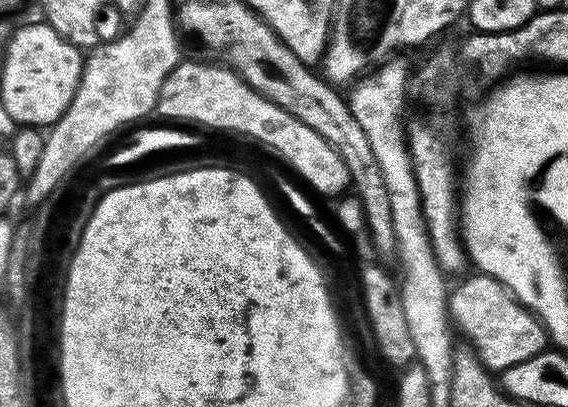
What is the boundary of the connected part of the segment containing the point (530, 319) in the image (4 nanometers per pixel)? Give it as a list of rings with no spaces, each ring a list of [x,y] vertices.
[[[474,274],[468,280],[452,287],[449,292],[449,316],[463,331],[470,351],[474,352],[484,368],[502,374],[509,366],[525,362],[548,347],[549,337],[543,324],[532,312],[520,304],[511,291],[491,276]]]

